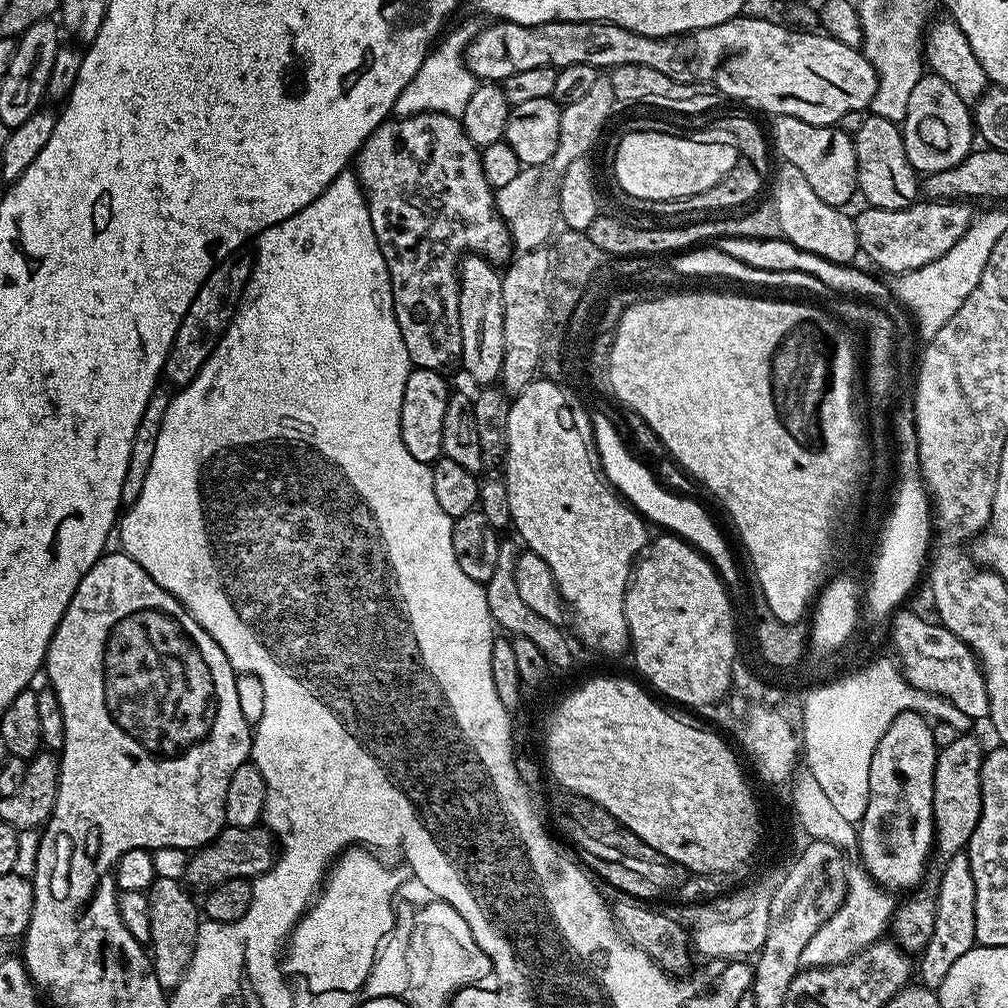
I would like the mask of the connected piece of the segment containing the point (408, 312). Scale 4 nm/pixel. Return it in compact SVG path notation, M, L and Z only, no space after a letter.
M423 112L413 116L396 116L384 121L370 134L370 138L362 145L354 161L356 179L364 191L364 197L370 210L370 222L374 226L374 234L378 238L378 246L382 250L382 258L386 258L388 277L392 283L392 309L396 315L398 326L402 330L402 342L406 342L406 350L410 354L413 365L426 370L434 370L441 374L448 374L452 367L461 363L462 334L460 333L460 319L458 318L458 298L460 297L460 278L458 265L465 254L483 256L489 261L507 261L513 255L514 247L512 233L503 217L496 212L494 190L490 182L482 174L480 148L467 137L461 121L454 116L447 116L445 112Z

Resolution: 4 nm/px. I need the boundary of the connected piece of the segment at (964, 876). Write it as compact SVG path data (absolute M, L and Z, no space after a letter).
M967 851L947 857L944 864L944 870L940 874L940 885L937 886L936 892L934 891L934 934L930 934L930 942L922 950L920 964L918 960L919 983L933 990L939 990L942 978L946 978L950 966L954 966L954 962L958 962L962 954L977 947L974 930L974 874L970 874Z

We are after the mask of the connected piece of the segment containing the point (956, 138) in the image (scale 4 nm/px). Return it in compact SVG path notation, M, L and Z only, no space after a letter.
M924 74L911 91L909 106L902 123L906 158L917 173L941 172L958 166L973 151L973 113L950 86L950 82L935 74Z

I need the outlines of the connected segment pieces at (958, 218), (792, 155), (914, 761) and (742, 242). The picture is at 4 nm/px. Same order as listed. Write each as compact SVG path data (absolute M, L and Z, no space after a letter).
M917 202L902 210L865 207L866 210L854 218L859 251L884 272L899 274L918 270L942 258L942 254L966 234L974 219L971 207L968 202Z
M777 116L771 121L770 140L780 151L780 160L790 166L798 166L810 182L814 194L822 198L835 208L844 208L847 200L852 195L857 195L856 183L856 141L851 135L843 132L843 127L830 124L811 124L802 122L802 118L790 118L789 116Z
M919 712L898 714L874 750L868 805L858 825L858 849L863 871L881 889L914 887L924 876L928 855L933 855L932 799L937 751L932 724Z
M736 237L719 238L716 242L718 250L726 253L742 263L754 268L768 271L798 271L807 273L820 280L826 286L827 291L840 292L844 296L851 296L870 302L889 299L890 290L886 284L882 284L868 273L856 268L855 265L838 264L824 259L820 255L810 254L781 238L779 240L742 239Z

